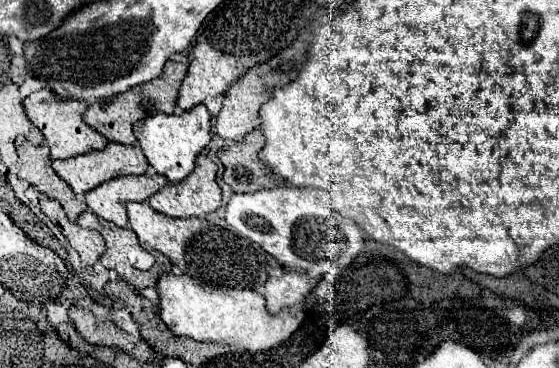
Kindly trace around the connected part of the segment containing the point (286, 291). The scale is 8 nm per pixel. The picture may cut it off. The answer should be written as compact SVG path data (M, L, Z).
M298 271L284 273L282 277L270 277L266 281L266 293L264 293L268 311L278 313L286 307L304 309L304 297L312 291L316 283L318 279L310 279L306 273Z

